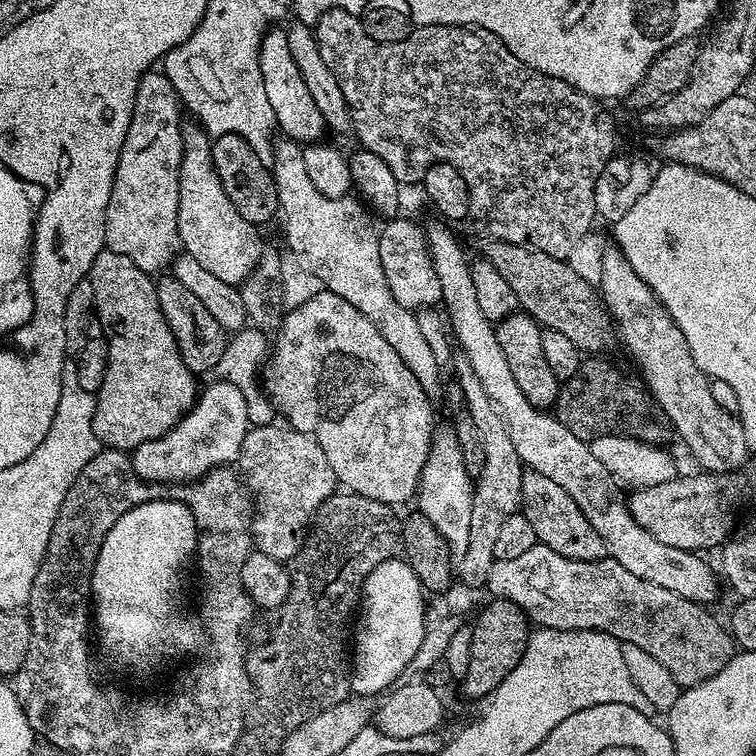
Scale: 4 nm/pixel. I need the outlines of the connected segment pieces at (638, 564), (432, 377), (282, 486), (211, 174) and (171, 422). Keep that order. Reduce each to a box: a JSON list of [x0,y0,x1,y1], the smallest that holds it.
[[426,223,716,605],[270,138,442,397],[238,424,338,556],[178,126,266,283],[90,250,198,453]]

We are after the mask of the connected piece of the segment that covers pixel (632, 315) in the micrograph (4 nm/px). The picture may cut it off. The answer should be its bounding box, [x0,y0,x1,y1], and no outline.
[598,250,750,474]

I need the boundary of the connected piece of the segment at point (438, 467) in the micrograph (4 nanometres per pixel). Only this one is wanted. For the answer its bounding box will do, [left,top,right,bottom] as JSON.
[419,427,474,561]

